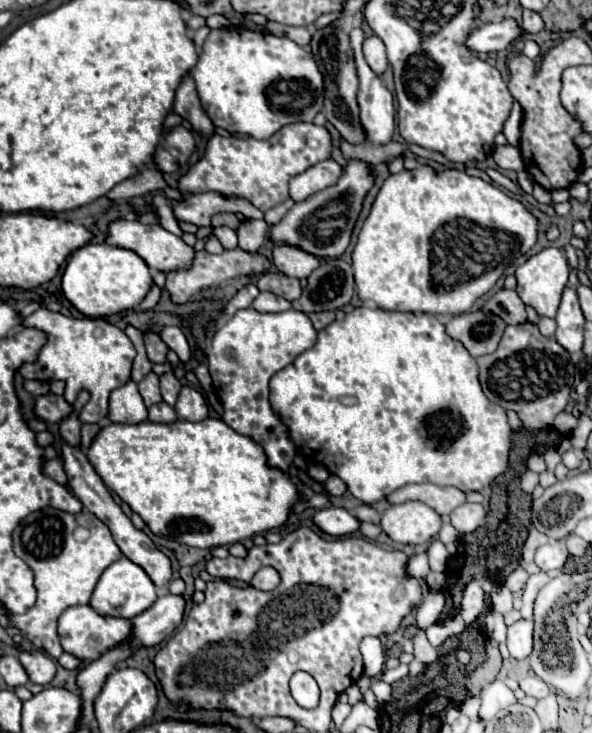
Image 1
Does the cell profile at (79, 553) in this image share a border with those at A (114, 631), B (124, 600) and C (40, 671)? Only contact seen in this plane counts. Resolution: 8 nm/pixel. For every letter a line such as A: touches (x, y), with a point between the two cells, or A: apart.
A: touches (59, 618)
B: touches (101, 575)
C: touches (44, 652)

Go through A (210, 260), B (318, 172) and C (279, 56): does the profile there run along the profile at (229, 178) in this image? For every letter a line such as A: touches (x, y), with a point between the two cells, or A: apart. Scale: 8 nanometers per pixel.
A: apart
B: touches (304, 171)
C: touches (274, 133)

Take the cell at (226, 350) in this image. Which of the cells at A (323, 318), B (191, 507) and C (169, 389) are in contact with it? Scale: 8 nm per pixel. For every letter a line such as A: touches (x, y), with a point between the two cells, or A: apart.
A: touches (312, 323)
B: touches (256, 444)
C: apart

